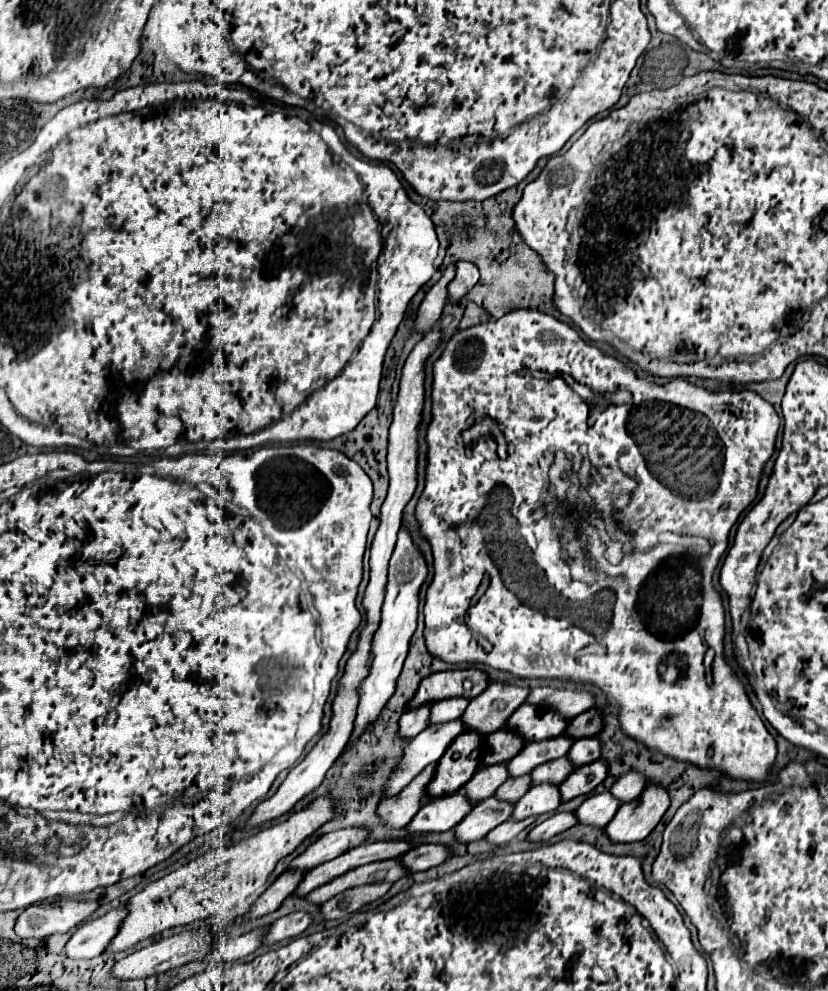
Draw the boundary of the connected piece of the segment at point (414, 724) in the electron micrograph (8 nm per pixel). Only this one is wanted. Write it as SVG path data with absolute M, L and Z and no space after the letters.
M422 705L418 709L406 711L400 717L400 727L398 727L398 737L400 739L412 739L416 737L420 731L424 731L426 725L426 717L430 715L430 705Z

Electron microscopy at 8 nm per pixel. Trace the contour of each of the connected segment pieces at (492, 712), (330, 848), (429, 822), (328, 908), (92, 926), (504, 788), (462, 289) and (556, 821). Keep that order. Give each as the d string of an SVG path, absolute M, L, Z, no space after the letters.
M490 683L484 693L470 699L464 715L462 725L464 731L474 731L480 735L490 735L504 727L506 717L524 703L526 693L530 689L514 687L514 685L502 685L502 683Z
M342 829L342 831L322 835L320 839L310 843L304 853L300 853L298 857L292 859L288 871L296 871L296 869L310 871L310 869L338 857L340 853L346 853L348 849L362 845L364 839L366 839L366 829Z
M458 791L446 797L430 799L406 825L410 833L440 833L452 829L474 805Z
M370 883L370 885L360 885L354 889L348 889L336 897L332 897L330 901L326 901L320 907L322 919L330 921L330 919L344 919L356 911L360 911L364 905L376 901L378 897L382 897L392 885L390 883Z
M118 907L106 913L104 917L82 923L76 929L76 933L68 939L64 947L64 955L68 959L92 959L100 955L104 947L110 943L110 939L116 935L122 915L126 915L126 911L124 907Z
M530 775L524 777L516 777L516 779L506 779L504 785L500 785L500 789L494 793L496 799L500 801L518 801L518 797L522 797L526 791L530 789Z
M462 261L456 265L456 275L454 279L448 283L448 303L456 303L460 301L476 283L478 283L478 267L474 263Z
M556 813L552 817L548 817L546 821L542 821L540 825L532 827L526 841L528 843L542 843L542 841L548 841L552 839L554 835L570 829L572 825L576 825L574 821L574 815L572 813Z

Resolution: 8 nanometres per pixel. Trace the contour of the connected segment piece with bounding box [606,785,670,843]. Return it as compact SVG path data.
M648 785L644 797L620 805L612 821L606 825L606 835L614 843L634 843L646 839L646 835L660 823L670 805L668 793Z

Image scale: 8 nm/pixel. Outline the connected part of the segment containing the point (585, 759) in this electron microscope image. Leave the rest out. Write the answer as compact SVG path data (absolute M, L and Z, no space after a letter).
M586 737L586 739L578 739L574 741L574 745L570 747L568 755L572 765L574 767L580 767L580 765L586 765L586 763L592 763L600 757L600 743L596 737Z

